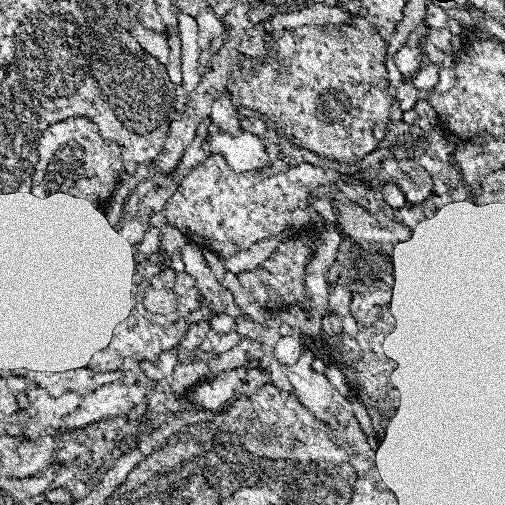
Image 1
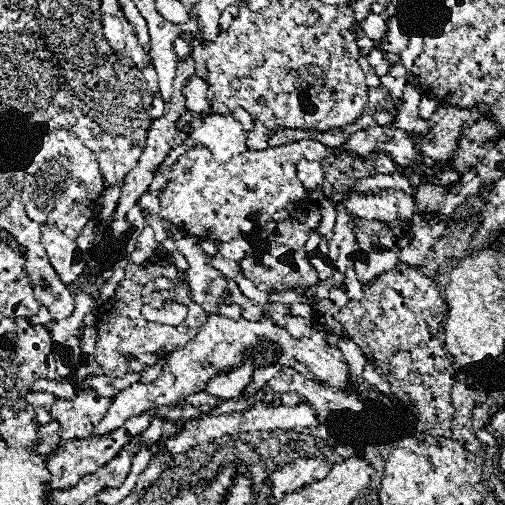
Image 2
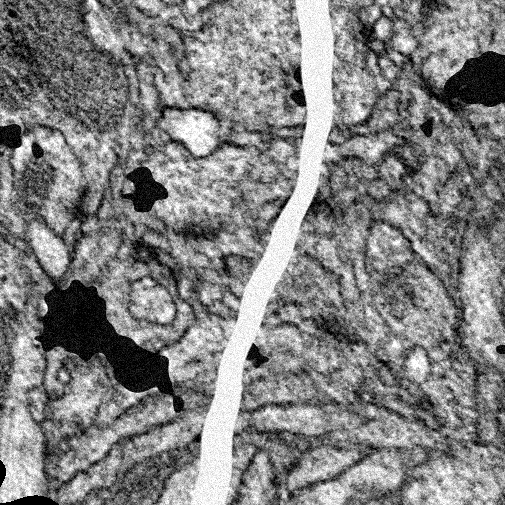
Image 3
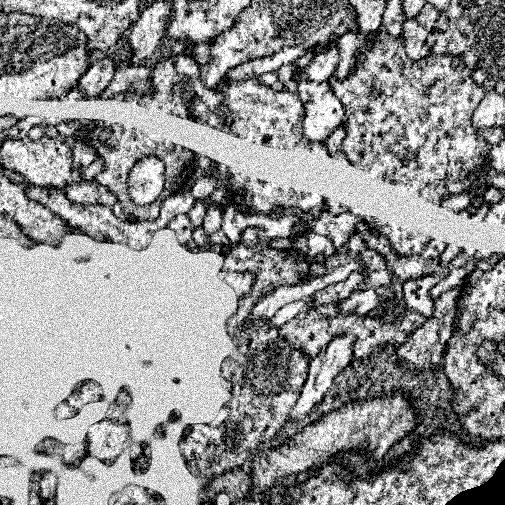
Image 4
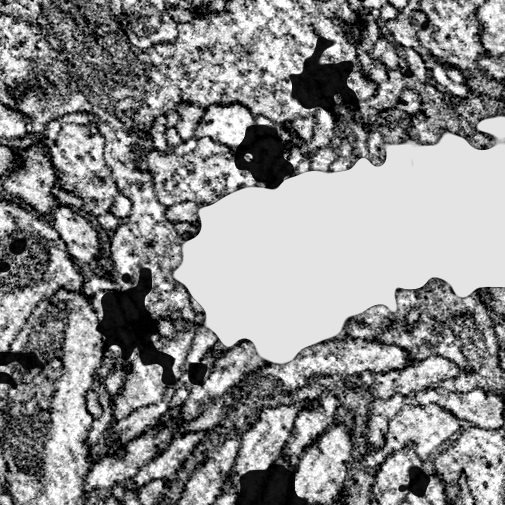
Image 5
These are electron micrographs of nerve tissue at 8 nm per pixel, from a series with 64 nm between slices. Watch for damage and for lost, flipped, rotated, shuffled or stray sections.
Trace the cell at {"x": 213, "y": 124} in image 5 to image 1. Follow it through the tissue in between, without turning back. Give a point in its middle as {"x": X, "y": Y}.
{"x": 245, "y": 153}

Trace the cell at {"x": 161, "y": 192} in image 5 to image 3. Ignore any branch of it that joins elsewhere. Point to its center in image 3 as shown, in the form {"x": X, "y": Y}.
{"x": 188, "y": 194}

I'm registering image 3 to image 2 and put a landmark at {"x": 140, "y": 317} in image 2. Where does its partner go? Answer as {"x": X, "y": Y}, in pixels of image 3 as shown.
{"x": 128, "y": 315}

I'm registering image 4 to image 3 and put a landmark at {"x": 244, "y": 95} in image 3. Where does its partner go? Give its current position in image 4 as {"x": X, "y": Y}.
{"x": 377, "y": 134}

